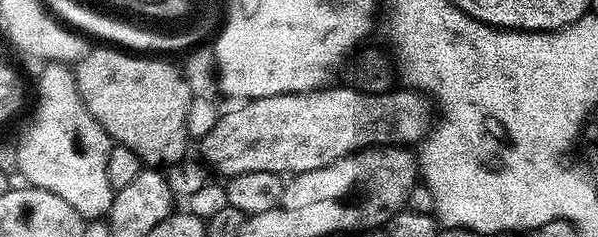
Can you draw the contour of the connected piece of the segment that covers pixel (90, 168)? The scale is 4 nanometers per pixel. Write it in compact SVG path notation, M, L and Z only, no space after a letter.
M49 64L44 67L41 79L37 82L37 94L41 99L37 102L37 115L33 118L33 127L16 143L18 152L18 168L20 177L25 177L30 187L46 190L59 200L67 200L75 212L79 212L86 220L104 219L113 203L114 191L107 184L107 156L111 139L109 134L93 119L91 112L83 104L79 96L76 73L68 65Z

